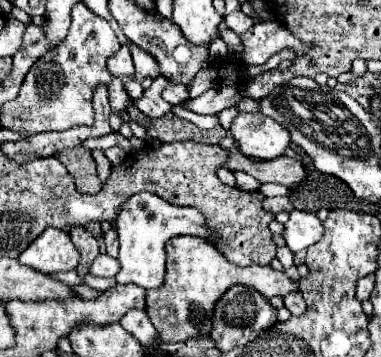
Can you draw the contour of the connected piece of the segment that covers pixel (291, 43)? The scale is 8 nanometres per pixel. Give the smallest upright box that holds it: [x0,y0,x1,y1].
[240,20,310,66]

